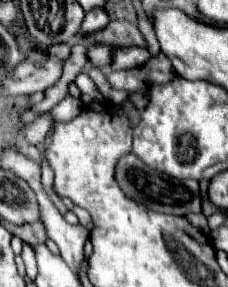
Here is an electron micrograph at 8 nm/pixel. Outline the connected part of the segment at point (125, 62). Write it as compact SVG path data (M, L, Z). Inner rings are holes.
M120 47L112 59L112 69L134 69L150 59L146 47Z

